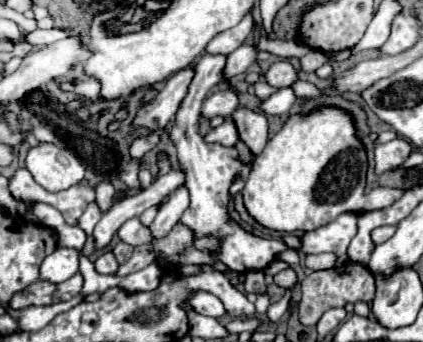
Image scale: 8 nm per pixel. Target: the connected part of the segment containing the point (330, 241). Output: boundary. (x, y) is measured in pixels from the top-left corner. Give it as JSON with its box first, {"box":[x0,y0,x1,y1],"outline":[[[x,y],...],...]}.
{"box":[299,213,357,267],"outline":[[[341,213],[335,221],[317,227],[313,231],[307,231],[301,239],[299,239],[299,253],[335,253],[337,255],[337,267],[349,261],[347,255],[347,247],[351,243],[351,239],[357,235],[357,215],[355,213]]]}

